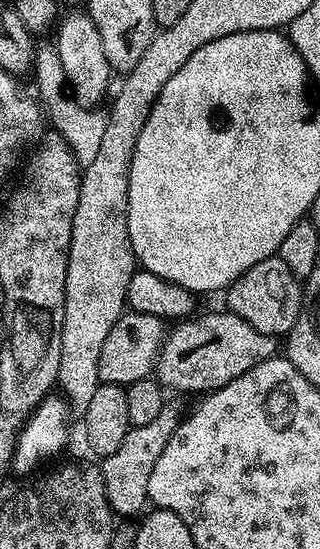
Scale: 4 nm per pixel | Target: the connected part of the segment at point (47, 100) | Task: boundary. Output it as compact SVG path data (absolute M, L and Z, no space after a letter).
M52 42L36 44L31 75L37 78L38 92L36 91L36 94L47 112L48 120L52 126L53 123L57 126L56 134L64 139L65 144L69 147L69 152L77 158L78 164L90 163L96 157L99 145L103 142L103 133L107 130L108 114L104 110L78 103L73 98L69 83L63 73L63 61L59 61L59 53Z

